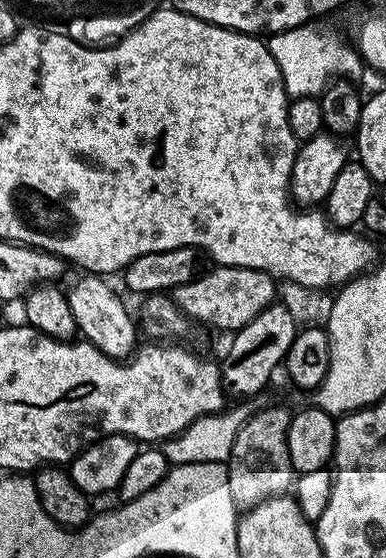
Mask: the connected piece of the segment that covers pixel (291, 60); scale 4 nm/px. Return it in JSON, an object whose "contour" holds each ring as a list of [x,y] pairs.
{"contour":[[[309,22],[299,28],[288,28],[285,32],[274,32],[267,37],[266,43],[270,54],[274,54],[274,62],[278,62],[278,70],[282,74],[284,91],[289,97],[319,97],[333,80],[356,78],[362,69],[360,53],[351,43],[348,44],[336,32],[328,28],[315,28]]]}

